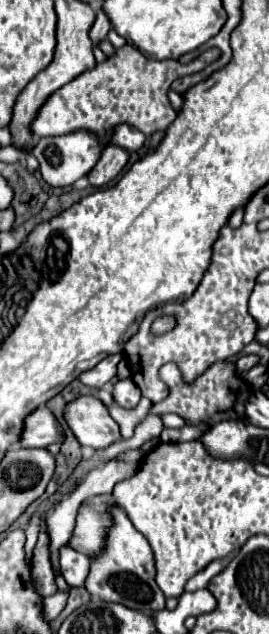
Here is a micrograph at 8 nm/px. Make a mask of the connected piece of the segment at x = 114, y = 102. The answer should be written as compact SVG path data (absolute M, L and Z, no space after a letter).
M126 44L124 48L118 48L116 56L96 64L96 68L80 74L56 90L40 108L36 120L32 122L32 132L38 138L46 138L72 134L76 130L90 130L92 134L98 134L100 144L108 144L116 126L130 124L150 138L152 132L166 130L176 118L168 100L170 84L184 74L204 70L204 66L212 64L216 58L220 58L220 50L208 48L190 64L180 64L178 60L150 60L136 50L136 46Z

